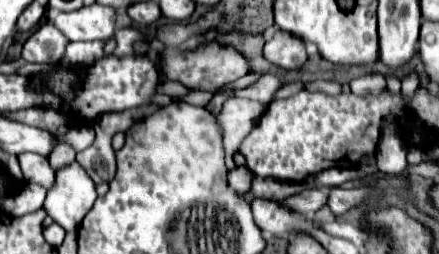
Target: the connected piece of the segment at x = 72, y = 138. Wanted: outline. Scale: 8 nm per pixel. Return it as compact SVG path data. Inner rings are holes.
M74 126L74 128L70 128L66 134L54 136L54 148L56 148L58 144L68 144L68 146L72 146L76 152L82 152L82 150L86 150L88 146L92 146L94 138L96 138L94 128L90 128L90 126Z

